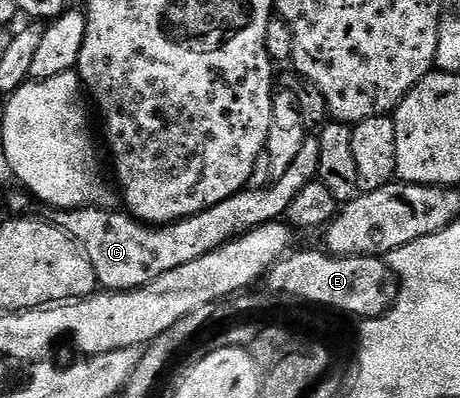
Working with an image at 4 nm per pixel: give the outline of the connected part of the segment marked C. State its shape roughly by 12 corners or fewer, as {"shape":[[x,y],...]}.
{"shape":[[319,138],[269,187],[153,229],[123,210],[61,210],[105,292],[145,287],[283,220],[319,176]]}

